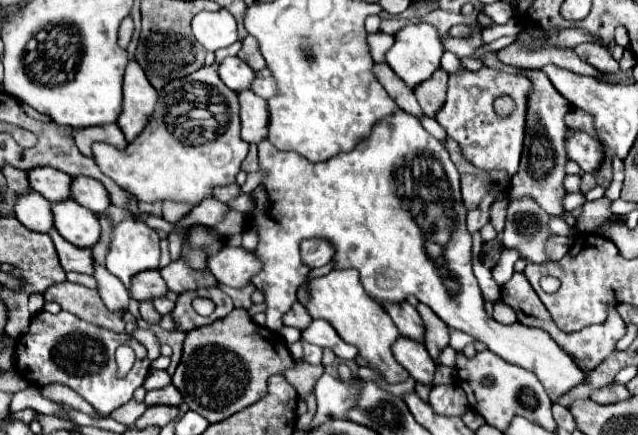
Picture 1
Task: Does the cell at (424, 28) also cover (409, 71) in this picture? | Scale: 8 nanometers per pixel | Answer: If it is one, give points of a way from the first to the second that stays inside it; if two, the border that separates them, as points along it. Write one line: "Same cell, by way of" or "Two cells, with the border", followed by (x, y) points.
Same cell, by way of (411, 50)

